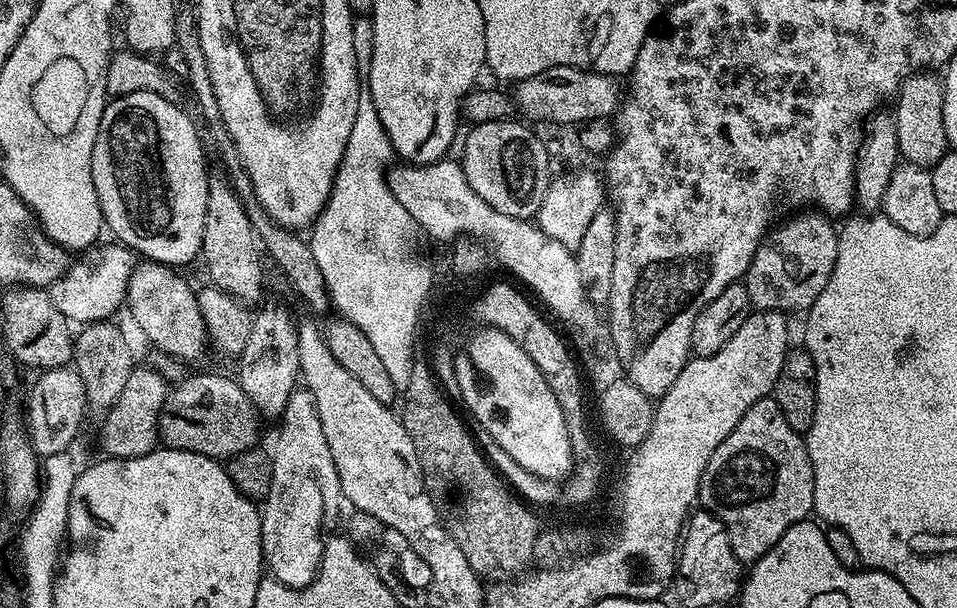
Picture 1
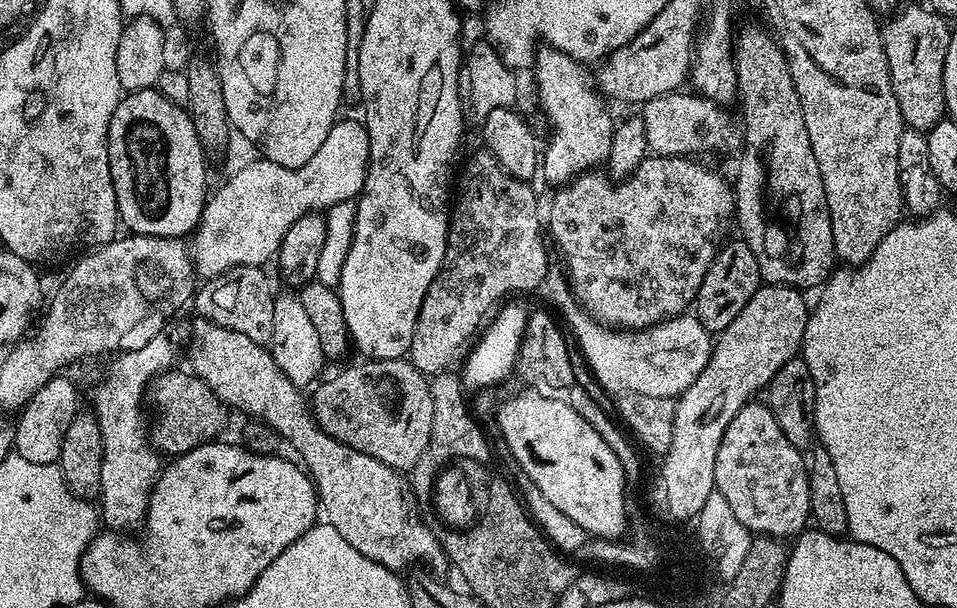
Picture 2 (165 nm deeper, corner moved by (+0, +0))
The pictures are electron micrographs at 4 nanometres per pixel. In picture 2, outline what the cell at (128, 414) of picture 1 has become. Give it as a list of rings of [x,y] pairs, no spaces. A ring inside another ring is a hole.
[[[165,370],[152,379],[150,385],[150,408],[152,400],[152,408],[156,411],[156,417],[150,420],[150,439],[153,448],[157,452],[168,458],[175,458],[186,454],[190,450],[194,450],[200,444],[207,444],[215,441],[216,436],[224,428],[224,412],[226,413],[226,405],[212,393],[210,386],[206,386],[206,382],[202,382],[191,371],[176,372],[177,370]]]

